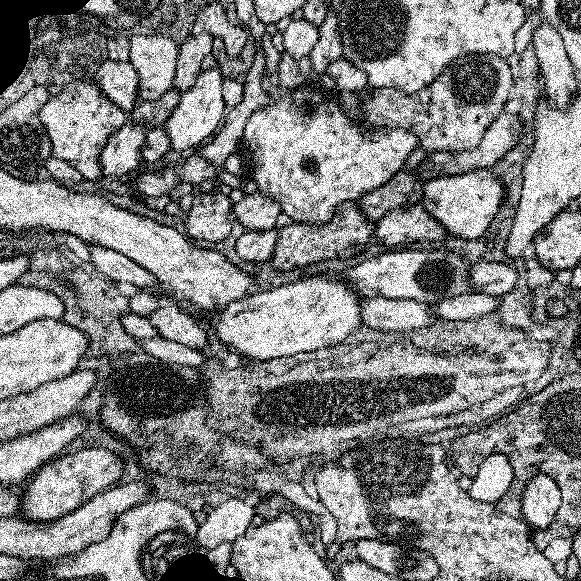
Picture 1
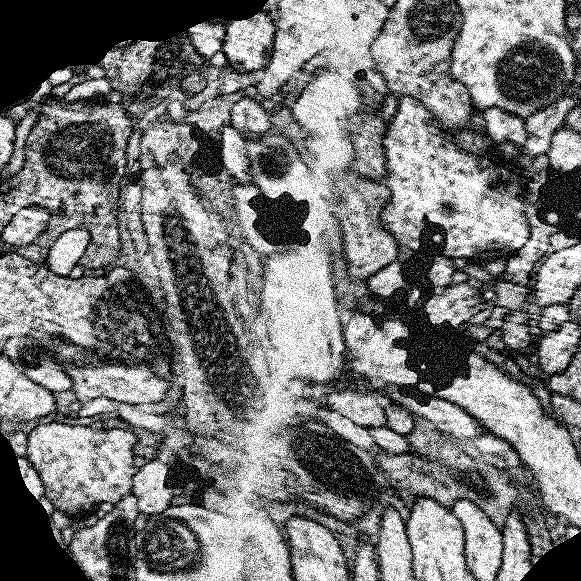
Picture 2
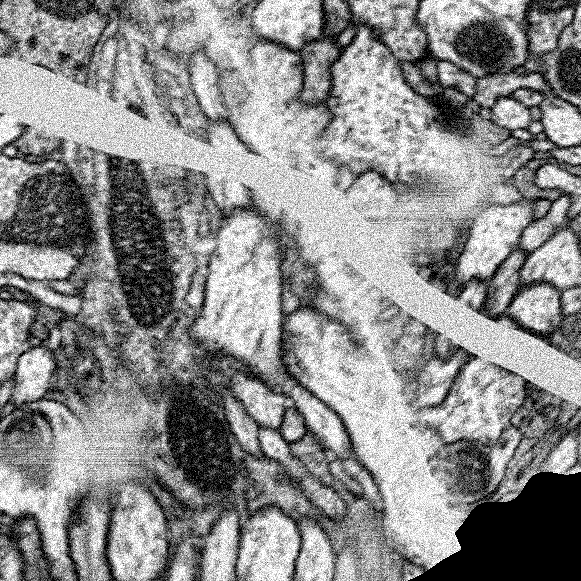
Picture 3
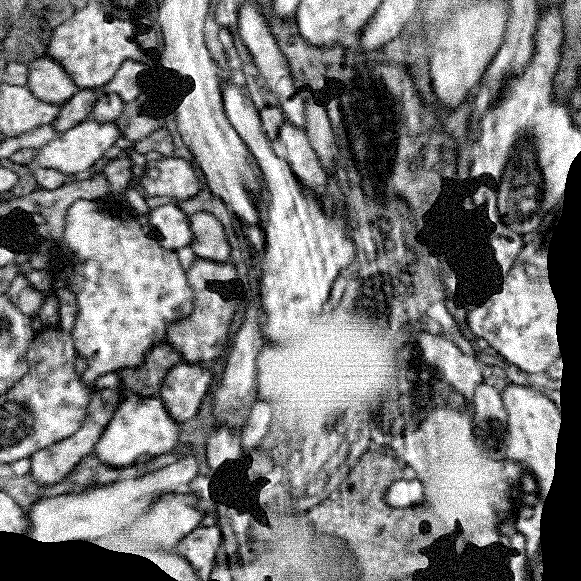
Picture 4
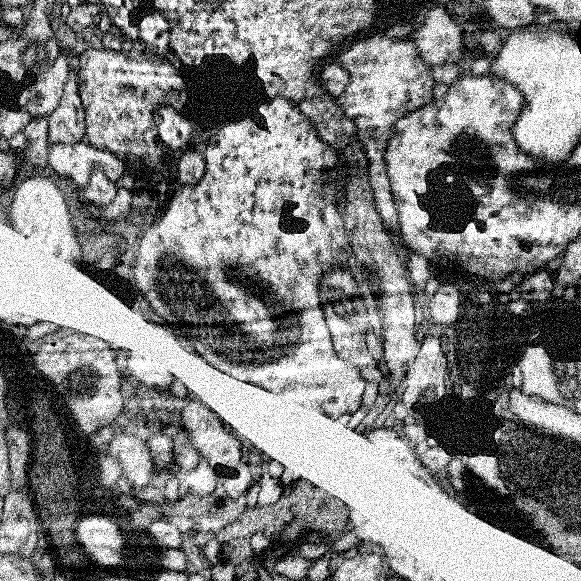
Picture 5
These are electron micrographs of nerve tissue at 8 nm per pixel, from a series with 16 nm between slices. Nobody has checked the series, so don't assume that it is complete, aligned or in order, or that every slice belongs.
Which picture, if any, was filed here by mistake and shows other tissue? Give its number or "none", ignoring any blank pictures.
5

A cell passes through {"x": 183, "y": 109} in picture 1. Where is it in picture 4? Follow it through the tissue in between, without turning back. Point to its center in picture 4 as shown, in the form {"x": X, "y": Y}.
{"x": 76, "y": 149}

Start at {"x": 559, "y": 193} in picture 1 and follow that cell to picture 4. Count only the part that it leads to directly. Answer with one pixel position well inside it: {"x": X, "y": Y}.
{"x": 92, "y": 515}

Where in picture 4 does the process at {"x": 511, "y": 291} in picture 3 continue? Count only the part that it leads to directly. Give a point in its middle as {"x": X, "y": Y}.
{"x": 73, "y": 112}

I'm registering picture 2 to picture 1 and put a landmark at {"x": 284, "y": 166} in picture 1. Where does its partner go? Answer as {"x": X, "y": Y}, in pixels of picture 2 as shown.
{"x": 462, "y": 231}

